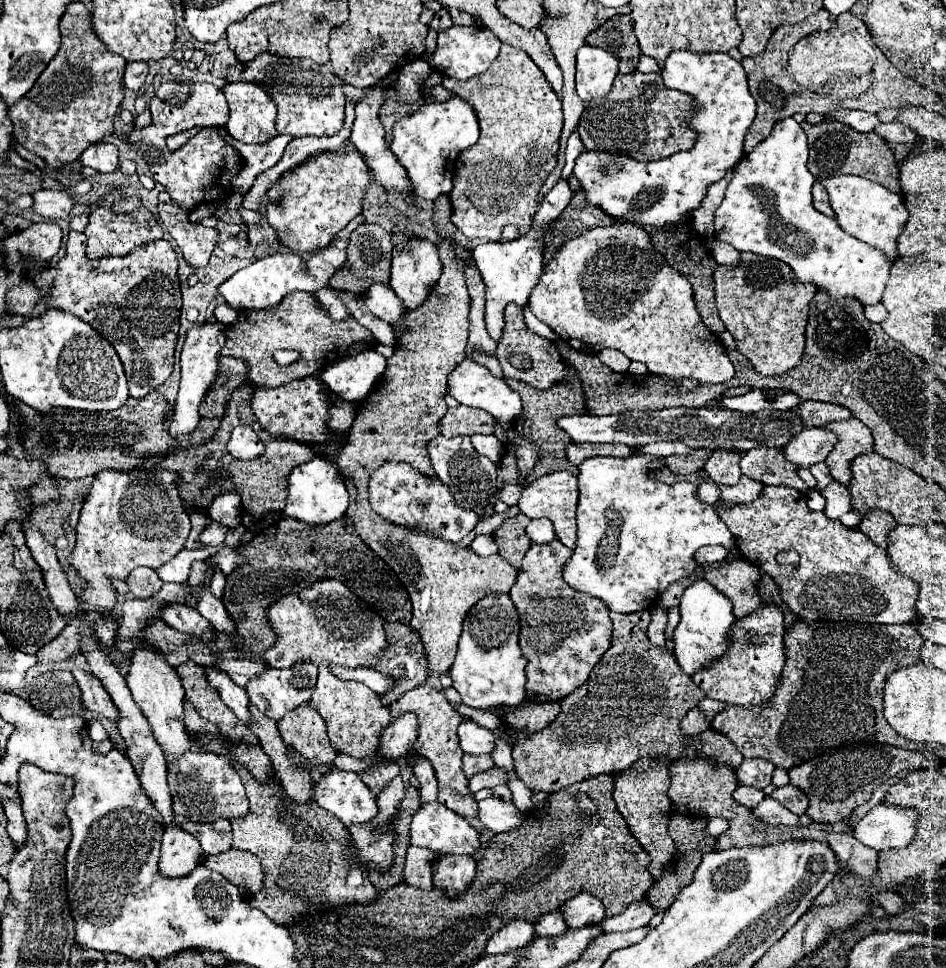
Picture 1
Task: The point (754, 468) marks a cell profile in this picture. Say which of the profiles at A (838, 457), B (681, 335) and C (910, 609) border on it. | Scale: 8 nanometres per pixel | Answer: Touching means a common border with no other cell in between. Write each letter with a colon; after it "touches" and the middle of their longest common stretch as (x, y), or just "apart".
A: apart
B: apart
C: touches (787, 486)

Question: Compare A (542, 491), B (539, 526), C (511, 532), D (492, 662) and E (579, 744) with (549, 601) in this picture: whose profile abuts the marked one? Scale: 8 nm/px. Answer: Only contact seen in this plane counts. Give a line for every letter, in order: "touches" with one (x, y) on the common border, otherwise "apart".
A: touches (564, 544)
B: touches (543, 543)
C: touches (523, 556)
D: touches (519, 645)
E: touches (597, 661)

